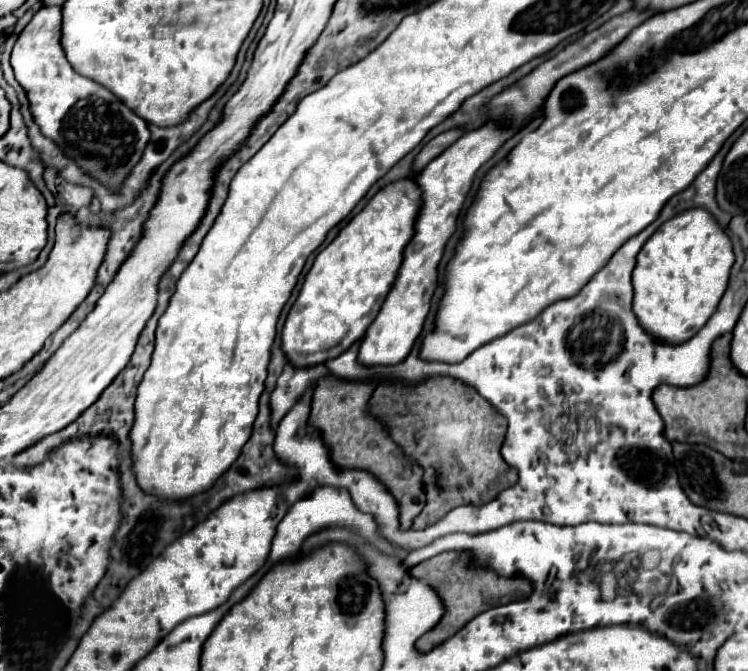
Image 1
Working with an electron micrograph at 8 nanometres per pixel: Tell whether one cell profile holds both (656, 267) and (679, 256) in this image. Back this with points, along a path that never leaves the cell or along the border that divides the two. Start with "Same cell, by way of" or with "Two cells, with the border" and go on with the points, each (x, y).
Same cell, by way of (681, 260)

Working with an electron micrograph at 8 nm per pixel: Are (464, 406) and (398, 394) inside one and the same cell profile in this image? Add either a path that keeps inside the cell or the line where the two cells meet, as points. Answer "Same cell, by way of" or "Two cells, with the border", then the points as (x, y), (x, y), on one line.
Same cell, by way of (460, 399)

